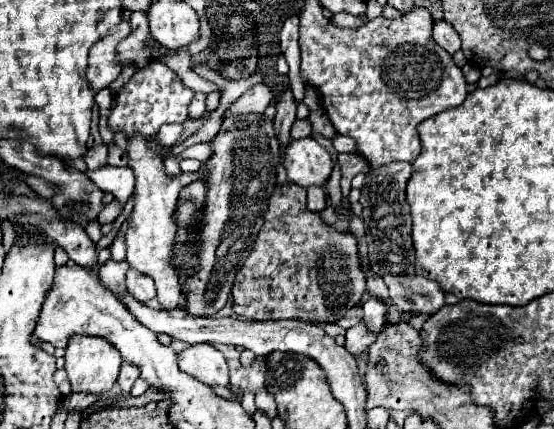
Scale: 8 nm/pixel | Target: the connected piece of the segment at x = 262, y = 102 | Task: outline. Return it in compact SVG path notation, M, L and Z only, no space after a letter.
M256 83L254 87L250 87L228 111L228 113L264 113L266 107L272 103L272 91L268 93L268 87L264 83Z

